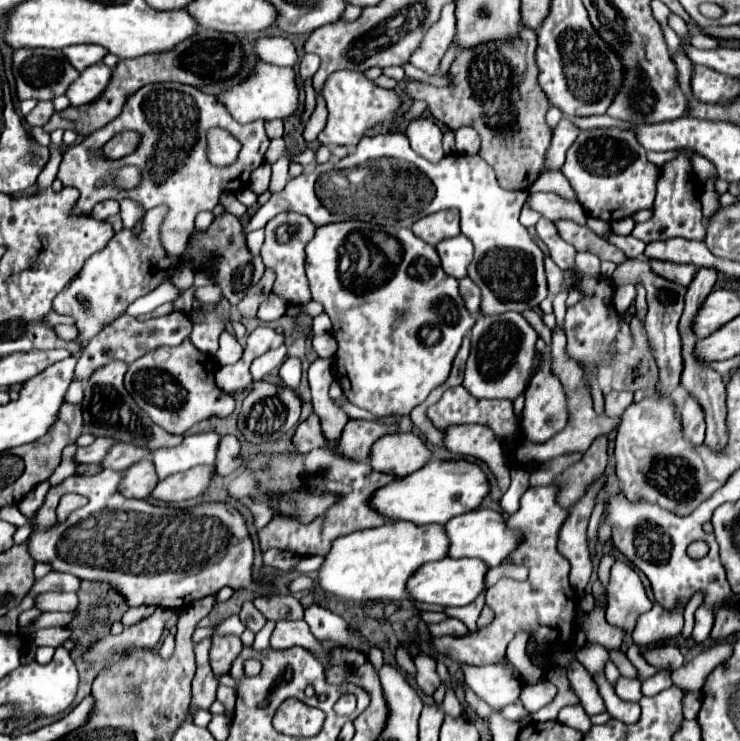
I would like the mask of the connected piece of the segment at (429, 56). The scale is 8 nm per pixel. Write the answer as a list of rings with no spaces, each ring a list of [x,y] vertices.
[[[446,3],[446,7],[442,7],[442,17],[438,17],[438,23],[434,23],[430,31],[426,31],[422,43],[410,55],[410,63],[434,75],[438,71],[442,55],[446,53],[446,49],[454,39],[454,31],[456,31],[454,3]]]

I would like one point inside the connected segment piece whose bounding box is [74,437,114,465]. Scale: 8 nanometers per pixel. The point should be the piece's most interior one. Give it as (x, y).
(94, 453)

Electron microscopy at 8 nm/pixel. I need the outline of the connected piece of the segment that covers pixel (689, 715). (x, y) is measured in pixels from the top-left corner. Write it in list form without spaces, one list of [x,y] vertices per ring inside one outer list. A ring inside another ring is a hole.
[[[684,691],[684,699],[682,699],[684,719],[696,719],[696,715],[700,711],[700,703],[702,703],[700,691]]]

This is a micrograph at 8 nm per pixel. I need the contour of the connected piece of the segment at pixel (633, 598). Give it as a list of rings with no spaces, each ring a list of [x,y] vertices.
[[[616,561],[612,565],[606,593],[608,593],[606,621],[626,631],[632,631],[636,619],[652,609],[652,601],[648,599],[638,573],[624,561]]]

